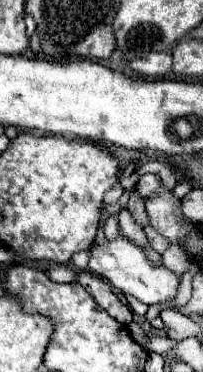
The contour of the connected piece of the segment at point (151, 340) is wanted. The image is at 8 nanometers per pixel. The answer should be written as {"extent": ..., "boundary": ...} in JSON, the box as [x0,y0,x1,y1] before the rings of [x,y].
{"extent":[143,333,175,354],"boundary":[[[147,333],[147,343],[143,345],[143,349],[147,353],[166,354],[169,353],[169,349],[175,345],[175,341],[169,337],[159,337],[155,333]]]}

